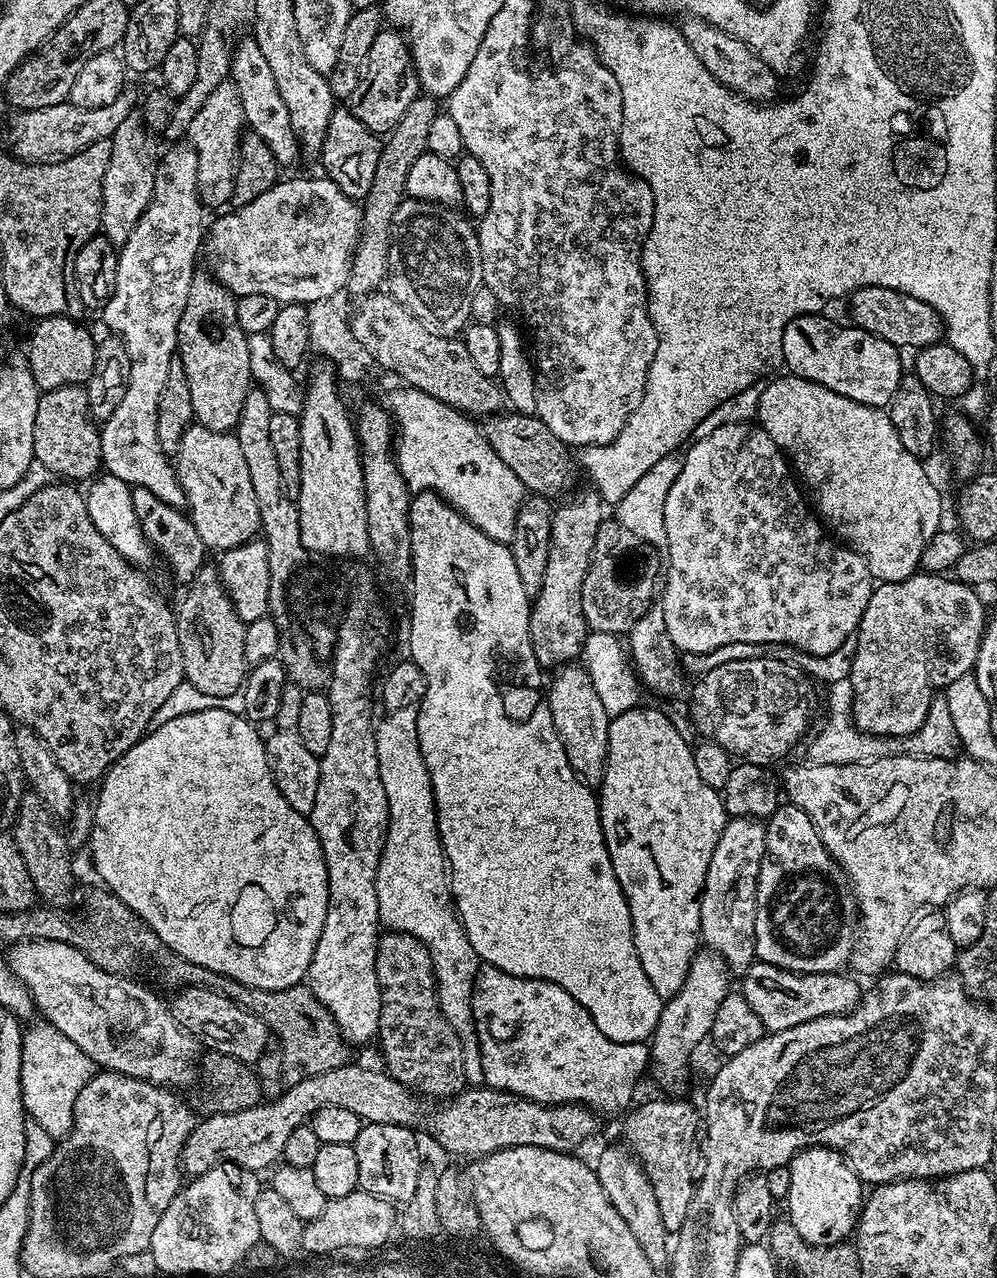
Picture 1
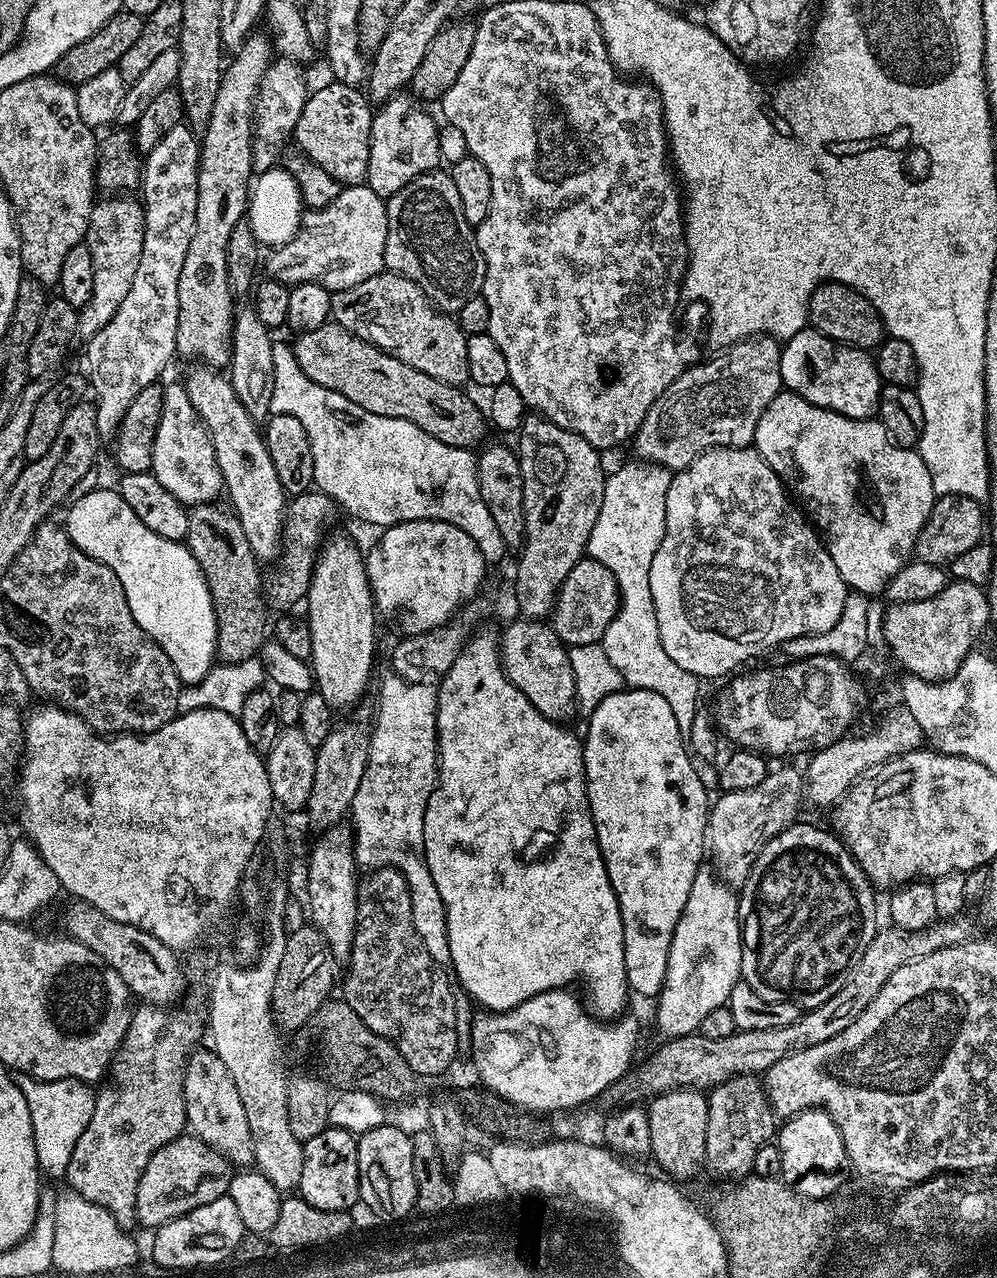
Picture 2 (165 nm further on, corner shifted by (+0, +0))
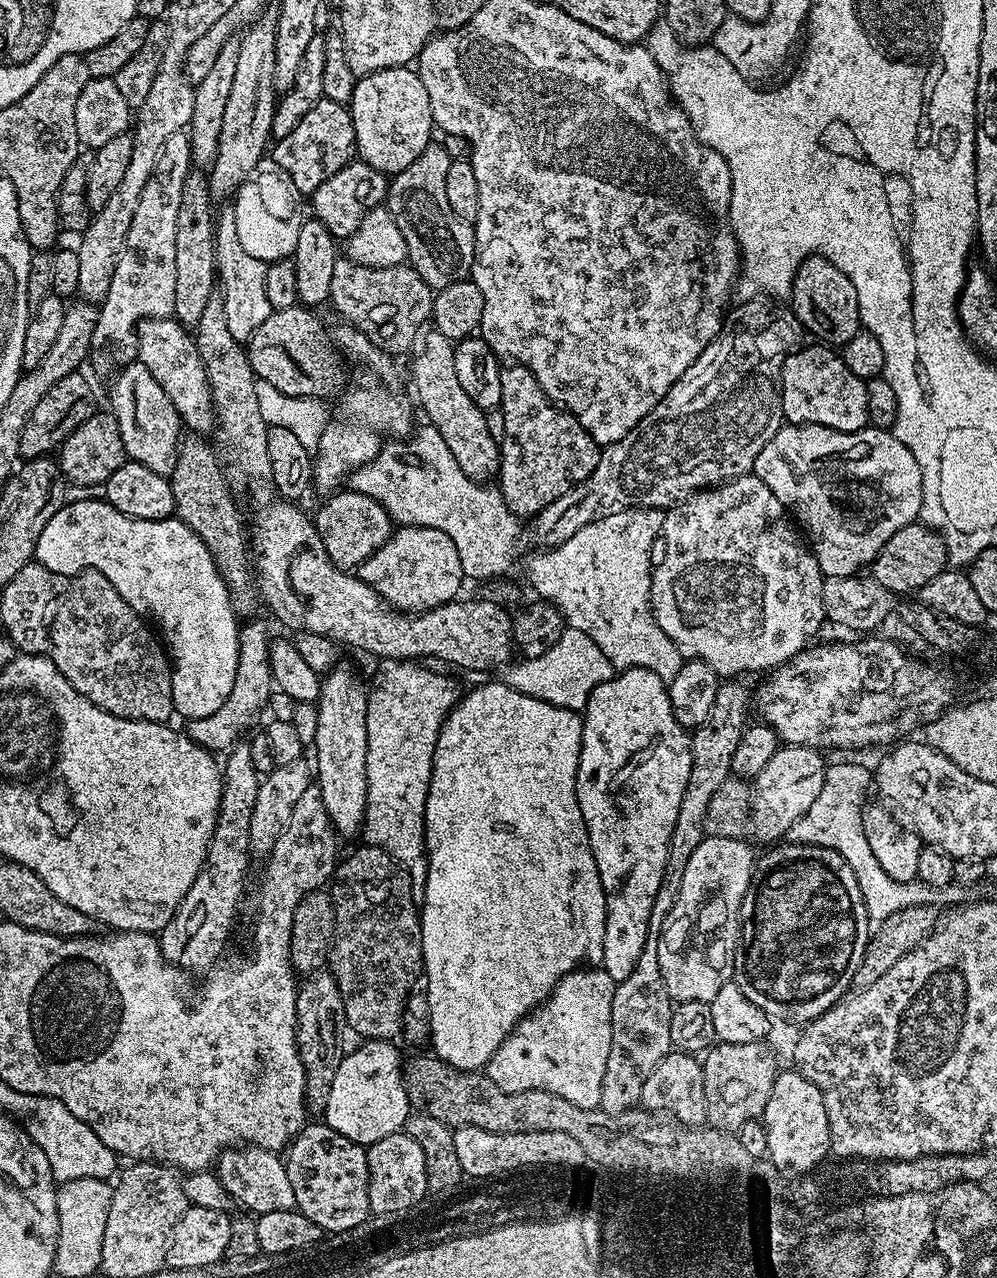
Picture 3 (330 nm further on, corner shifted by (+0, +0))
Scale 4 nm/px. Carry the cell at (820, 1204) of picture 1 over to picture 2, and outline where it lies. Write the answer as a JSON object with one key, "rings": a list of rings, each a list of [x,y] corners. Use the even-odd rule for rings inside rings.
{"rings":[[[809,1108],[796,1116],[789,1116],[779,1125],[778,1143],[782,1150],[782,1170],[780,1176],[798,1192],[808,1192],[810,1198],[820,1196],[820,1192],[832,1192],[840,1184],[840,1168],[844,1168],[847,1156],[842,1142],[842,1134],[827,1112],[819,1108]]]}

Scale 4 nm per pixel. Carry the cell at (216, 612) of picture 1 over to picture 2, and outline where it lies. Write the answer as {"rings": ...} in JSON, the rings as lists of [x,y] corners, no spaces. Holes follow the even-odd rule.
{"rings":[[[197,504],[189,511],[186,543],[210,590],[216,615],[216,655],[223,663],[234,664],[259,653],[270,628],[270,618],[268,620],[261,565],[254,550],[250,550],[250,542],[246,542],[235,512],[227,507],[216,507],[220,506]]]}

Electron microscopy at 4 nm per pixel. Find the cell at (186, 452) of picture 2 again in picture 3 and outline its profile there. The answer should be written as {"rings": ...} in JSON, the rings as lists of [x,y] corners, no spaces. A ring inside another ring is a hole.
{"rings":[[[142,363],[123,365],[115,376],[110,411],[122,434],[125,457],[142,466],[150,466],[150,470],[158,474],[171,477],[178,463],[178,449],[182,444],[182,425],[178,410],[174,410],[174,402],[166,398],[166,390],[162,390],[162,386],[154,382],[154,374],[150,374],[150,370],[146,370]]]}

